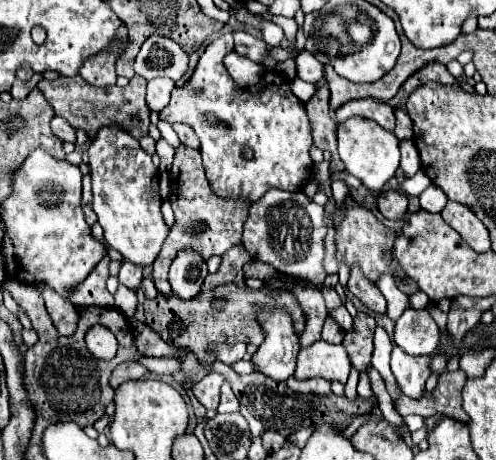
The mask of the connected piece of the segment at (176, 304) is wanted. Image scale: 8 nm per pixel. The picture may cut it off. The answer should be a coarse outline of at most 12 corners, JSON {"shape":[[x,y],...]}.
{"shape":[[235,245],[195,299],[159,293],[145,323],[169,345],[215,363],[211,345],[263,333],[253,305],[281,291],[245,285],[251,259]]}

